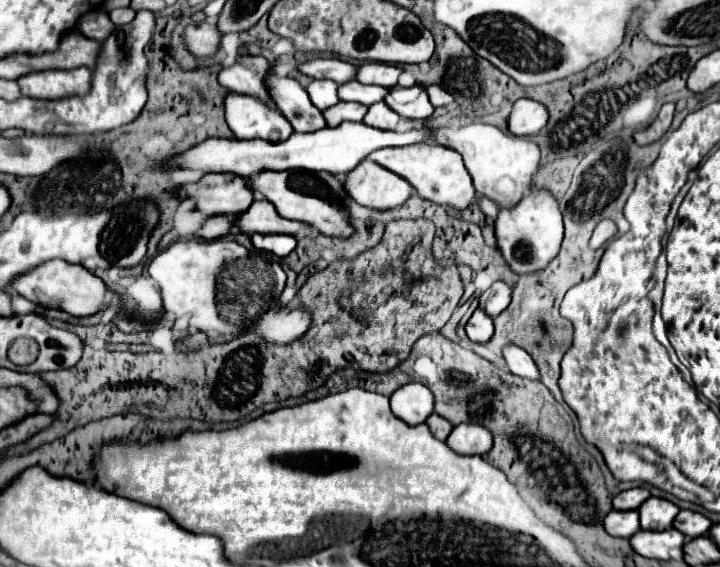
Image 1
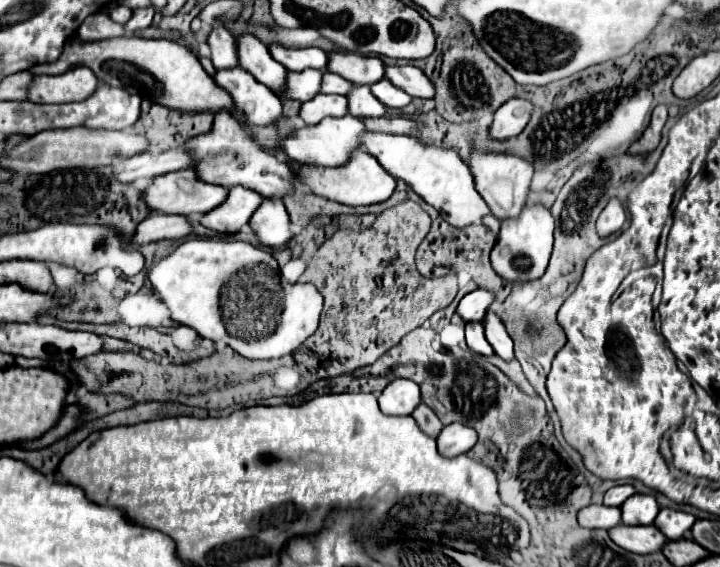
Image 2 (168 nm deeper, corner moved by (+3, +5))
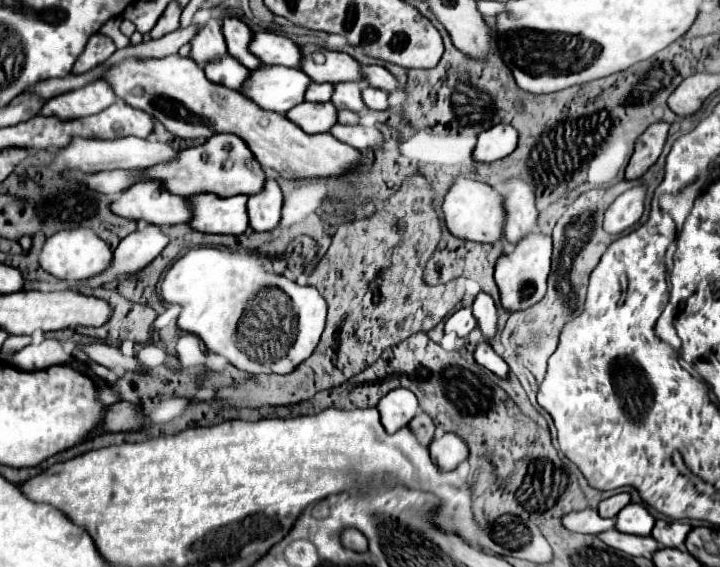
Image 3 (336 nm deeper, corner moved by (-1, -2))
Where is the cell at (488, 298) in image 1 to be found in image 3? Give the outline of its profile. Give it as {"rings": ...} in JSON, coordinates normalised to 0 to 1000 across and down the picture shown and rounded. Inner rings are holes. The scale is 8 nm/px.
{"rings":[[[640,541],[621,563],[618,587],[635,587],[638,594],[649,594],[651,584],[657,584],[660,577],[663,577],[663,563],[657,559],[654,541]]]}

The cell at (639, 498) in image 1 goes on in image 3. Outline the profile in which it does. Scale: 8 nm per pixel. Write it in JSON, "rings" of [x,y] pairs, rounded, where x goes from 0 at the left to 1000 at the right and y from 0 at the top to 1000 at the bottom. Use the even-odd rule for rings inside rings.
{"rings":[[[860,869],[860,873],[851,873],[851,877],[840,880],[840,884],[835,884],[832,894],[829,894],[829,901],[832,901],[835,912],[854,912],[874,887],[876,887],[874,869]]]}

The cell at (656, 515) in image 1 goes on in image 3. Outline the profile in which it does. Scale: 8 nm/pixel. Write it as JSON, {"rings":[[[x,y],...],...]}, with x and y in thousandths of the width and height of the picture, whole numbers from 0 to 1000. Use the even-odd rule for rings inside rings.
{"rings":[[[874,887],[874,894],[865,894],[865,901],[857,908],[857,937],[863,940],[879,940],[879,944],[901,944],[910,926],[907,908],[885,887]]]}

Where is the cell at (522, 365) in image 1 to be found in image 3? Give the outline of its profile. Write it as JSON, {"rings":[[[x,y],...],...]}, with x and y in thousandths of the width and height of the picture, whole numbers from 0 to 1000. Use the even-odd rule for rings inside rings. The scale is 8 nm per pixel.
{"rings":[[[665,517],[660,524],[657,556],[660,556],[663,573],[671,584],[671,591],[676,598],[688,598],[688,591],[690,591],[690,545],[688,545],[688,534],[679,520]]]}

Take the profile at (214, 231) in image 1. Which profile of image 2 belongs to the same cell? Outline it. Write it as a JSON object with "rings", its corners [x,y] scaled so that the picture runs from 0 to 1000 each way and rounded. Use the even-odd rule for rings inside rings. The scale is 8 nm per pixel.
{"rings":[[[210,377],[201,384],[193,399],[190,409],[185,413],[179,434],[193,437],[207,427],[218,423],[249,423],[265,409],[265,395],[257,381],[240,381],[240,377]]]}

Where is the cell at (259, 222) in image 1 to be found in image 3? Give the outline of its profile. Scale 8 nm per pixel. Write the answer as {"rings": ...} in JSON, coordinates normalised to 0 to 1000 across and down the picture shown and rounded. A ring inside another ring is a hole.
{"rings":[[[296,340],[274,344],[274,379],[268,379],[265,400],[279,411],[335,414],[346,400],[343,344],[304,347]]]}

